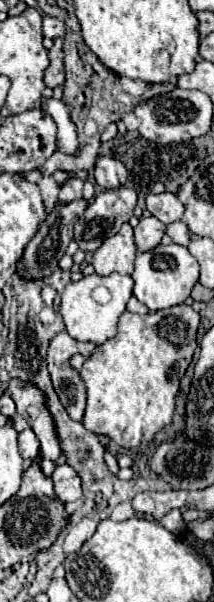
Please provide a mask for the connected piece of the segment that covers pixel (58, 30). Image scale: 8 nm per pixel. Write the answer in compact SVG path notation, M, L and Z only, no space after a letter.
M44 16L42 34L44 34L44 38L52 38L52 40L58 38L58 36L64 36L64 22L56 20L52 16Z

